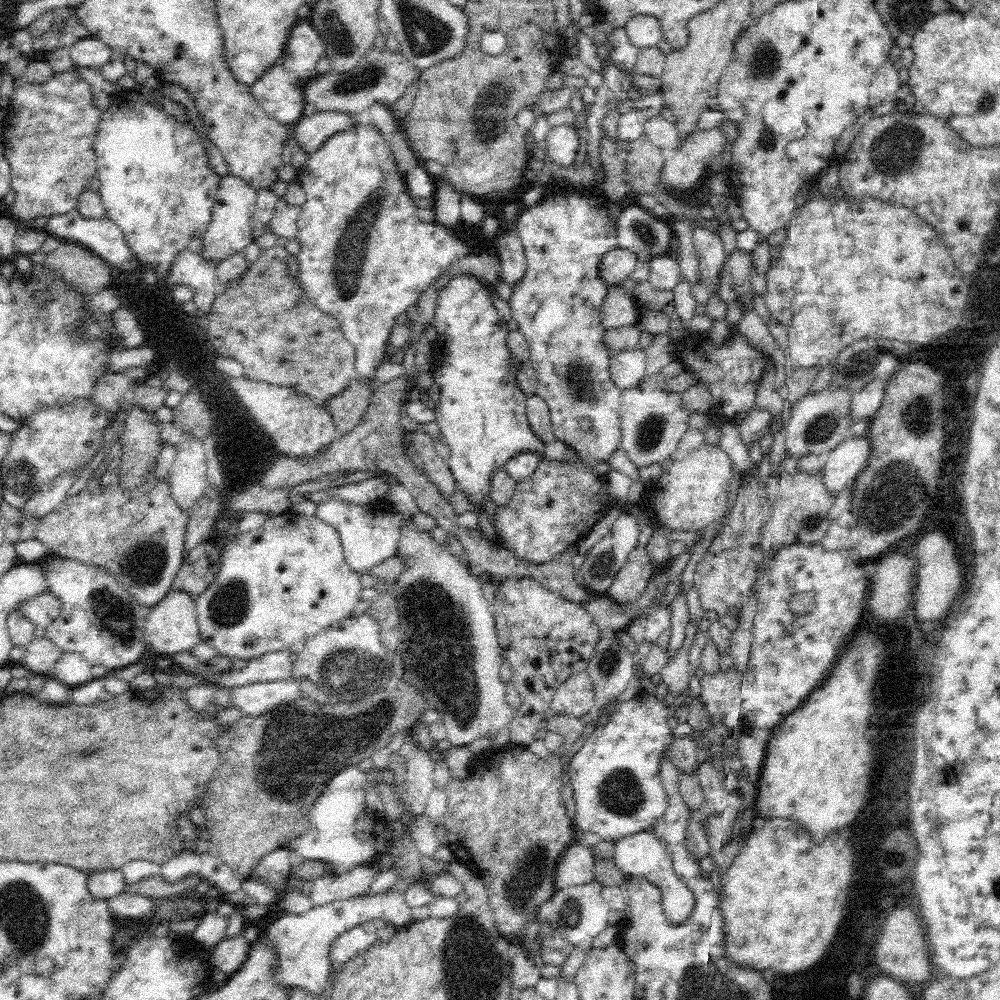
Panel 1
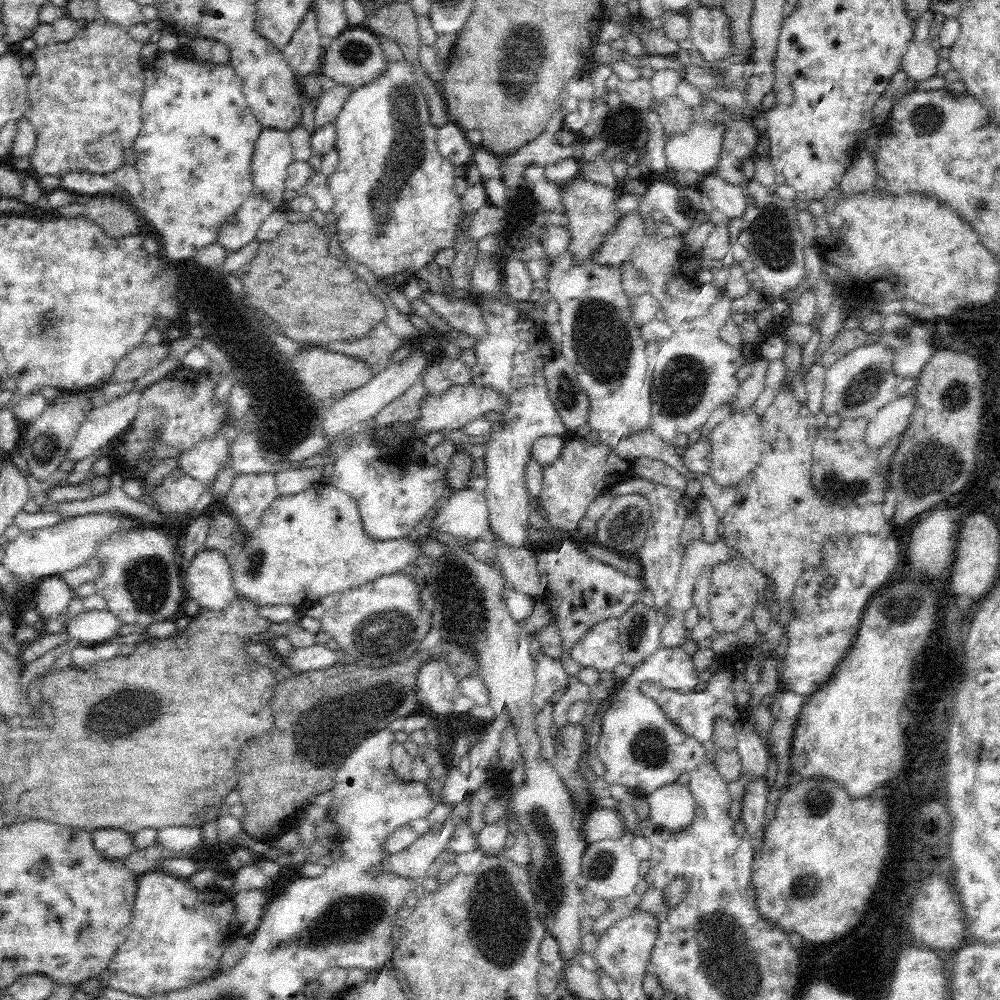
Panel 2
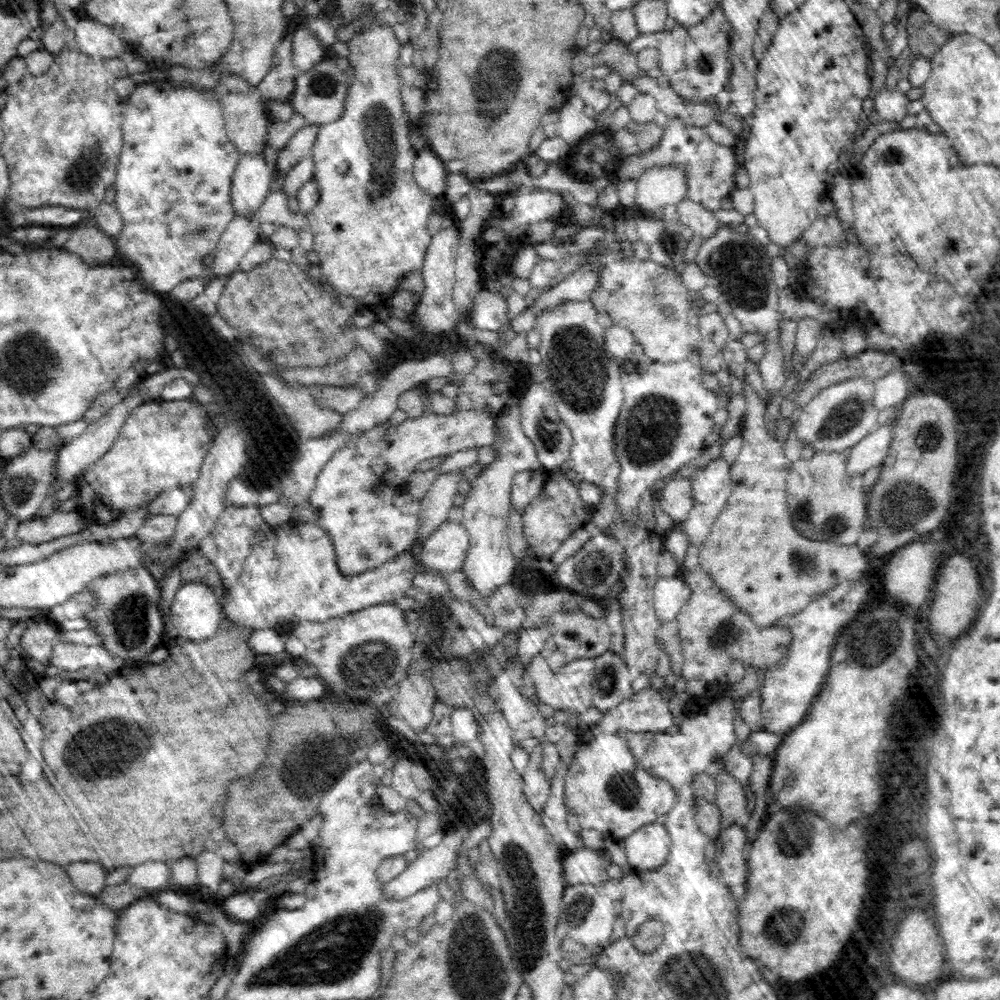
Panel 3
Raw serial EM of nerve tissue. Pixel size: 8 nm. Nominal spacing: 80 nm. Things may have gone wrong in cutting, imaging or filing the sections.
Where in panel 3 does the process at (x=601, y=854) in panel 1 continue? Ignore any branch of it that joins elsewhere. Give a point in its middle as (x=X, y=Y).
(x=588, y=865)

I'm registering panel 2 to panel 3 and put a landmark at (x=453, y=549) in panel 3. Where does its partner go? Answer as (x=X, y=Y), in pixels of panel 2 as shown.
(x=475, y=520)

